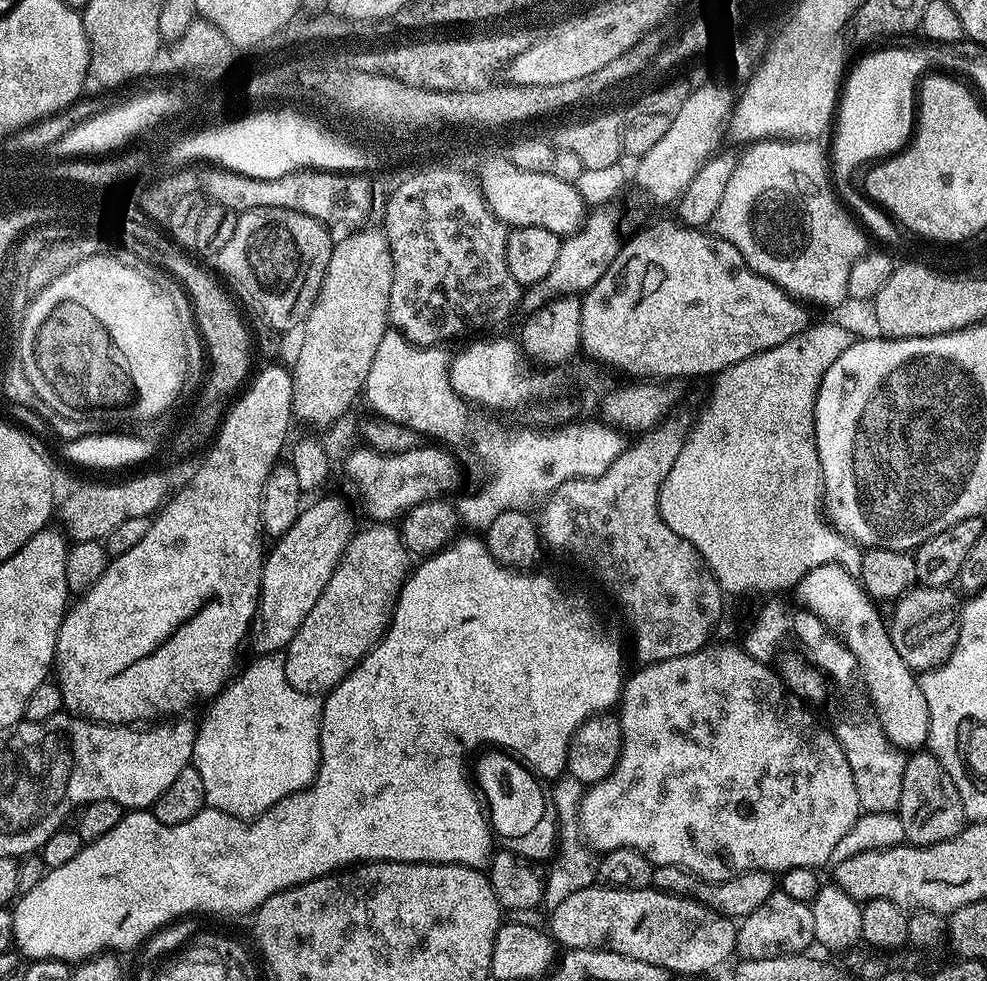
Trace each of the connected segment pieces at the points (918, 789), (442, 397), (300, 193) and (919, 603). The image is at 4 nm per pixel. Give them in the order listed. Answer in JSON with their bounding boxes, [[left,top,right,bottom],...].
[[898,750,966,848],[363,330,469,436],[202,170,377,230],[888,586,962,673]]

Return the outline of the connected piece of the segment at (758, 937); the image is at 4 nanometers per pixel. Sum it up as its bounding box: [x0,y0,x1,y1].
[736,891,816,960]

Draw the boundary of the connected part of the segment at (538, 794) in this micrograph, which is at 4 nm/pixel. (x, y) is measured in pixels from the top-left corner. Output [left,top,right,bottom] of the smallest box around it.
[474,748,546,840]

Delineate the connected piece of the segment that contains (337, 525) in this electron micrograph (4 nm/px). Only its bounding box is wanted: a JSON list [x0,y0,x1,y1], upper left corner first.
[250,496,358,652]

